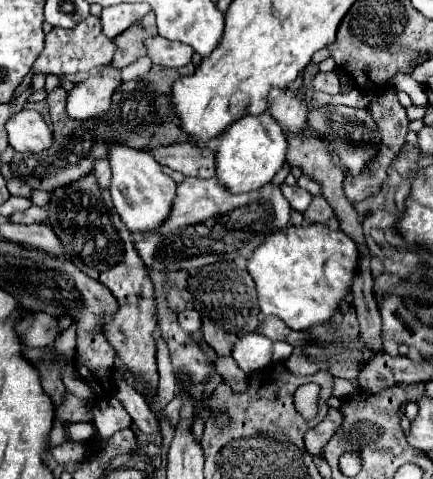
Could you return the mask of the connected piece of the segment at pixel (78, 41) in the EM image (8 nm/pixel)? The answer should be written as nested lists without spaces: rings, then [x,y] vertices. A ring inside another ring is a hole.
[[[88,16],[78,26],[64,30],[64,28],[52,28],[52,32],[44,38],[44,50],[34,62],[34,72],[46,72],[46,74],[74,74],[74,72],[90,72],[94,68],[106,66],[114,56],[114,42],[106,38],[100,30],[100,18]]]

